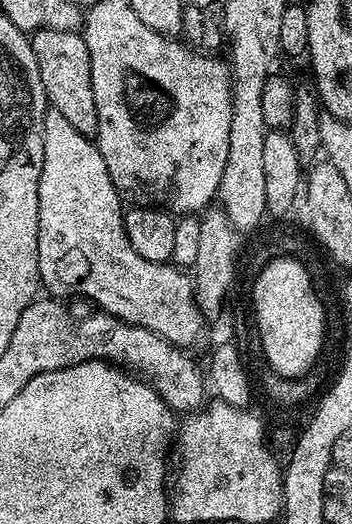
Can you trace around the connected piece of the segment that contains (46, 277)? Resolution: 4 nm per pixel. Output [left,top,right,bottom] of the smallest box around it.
[37,107,206,347]

